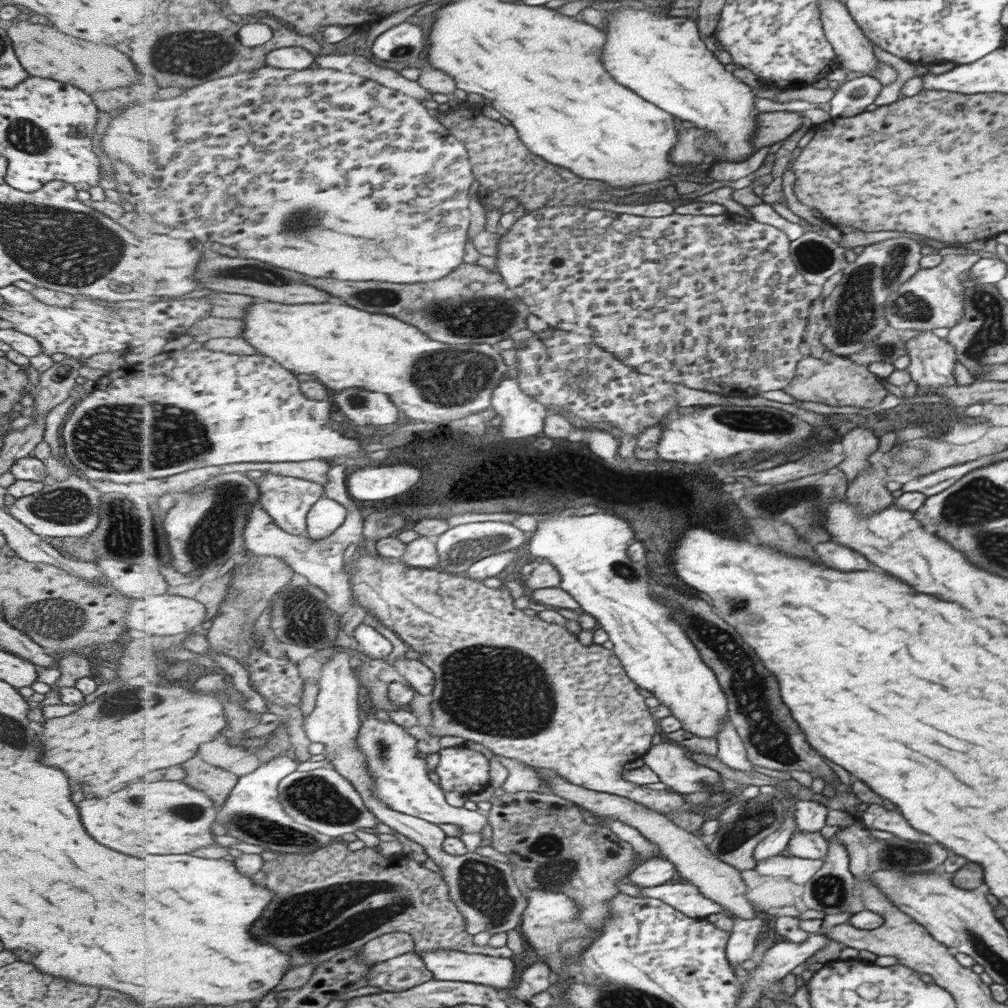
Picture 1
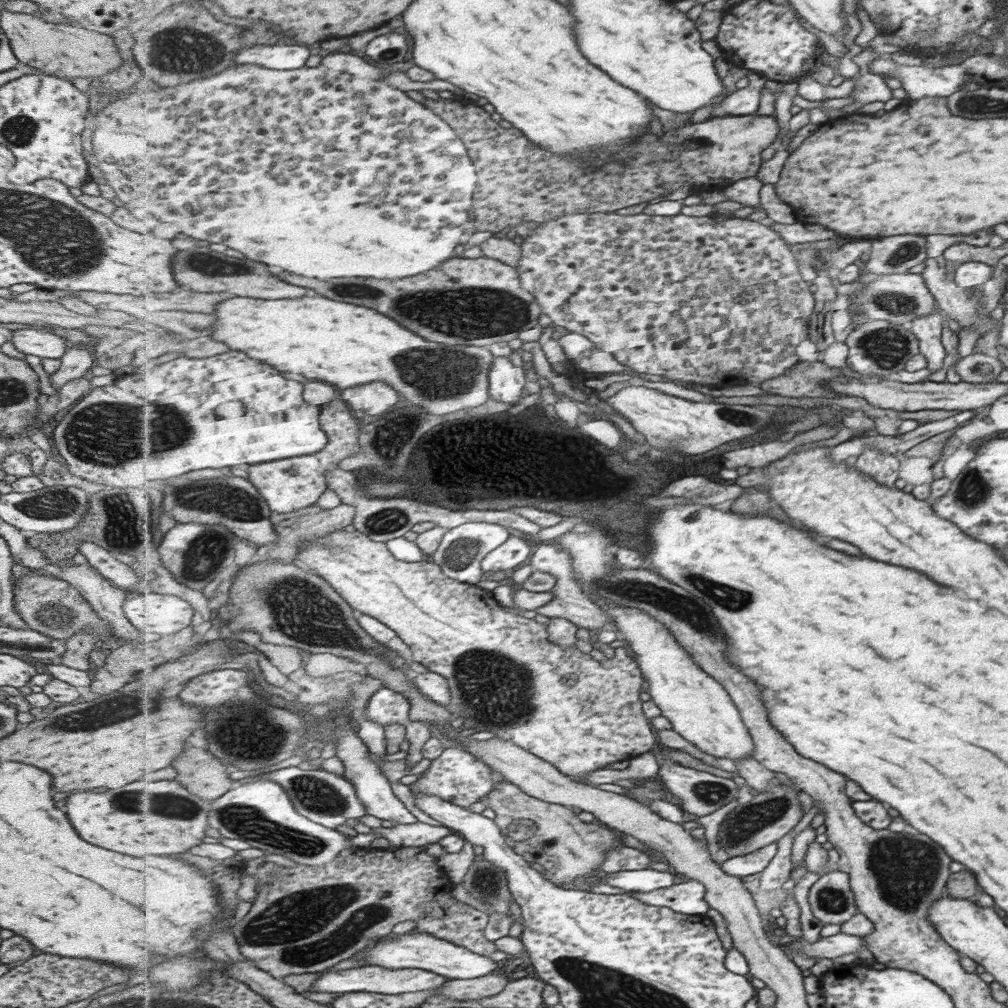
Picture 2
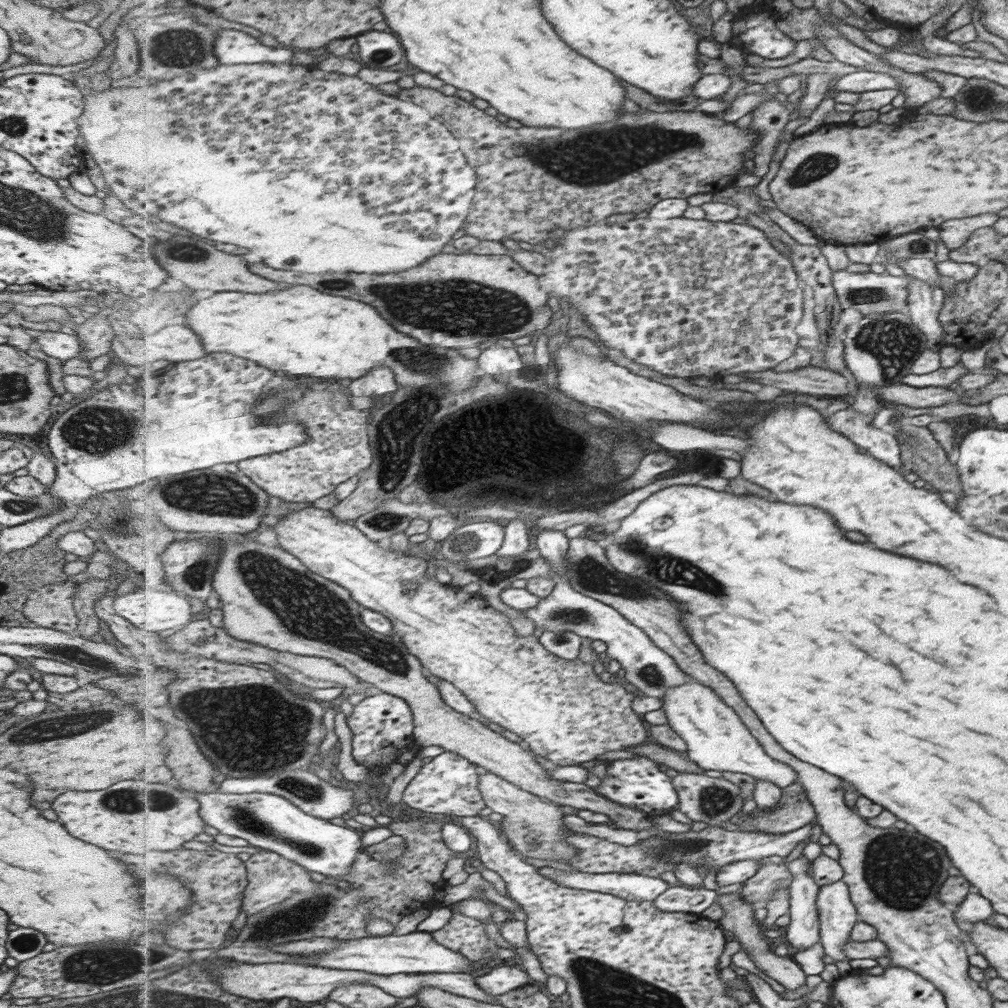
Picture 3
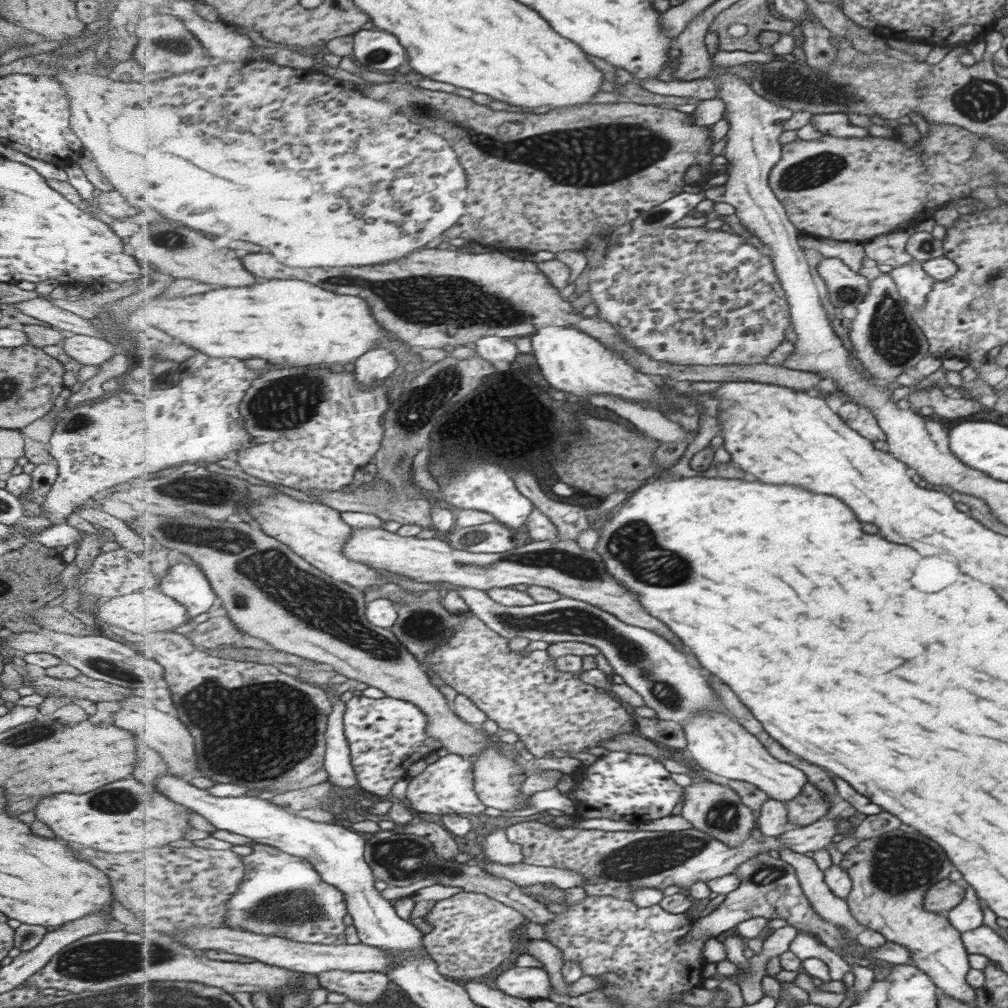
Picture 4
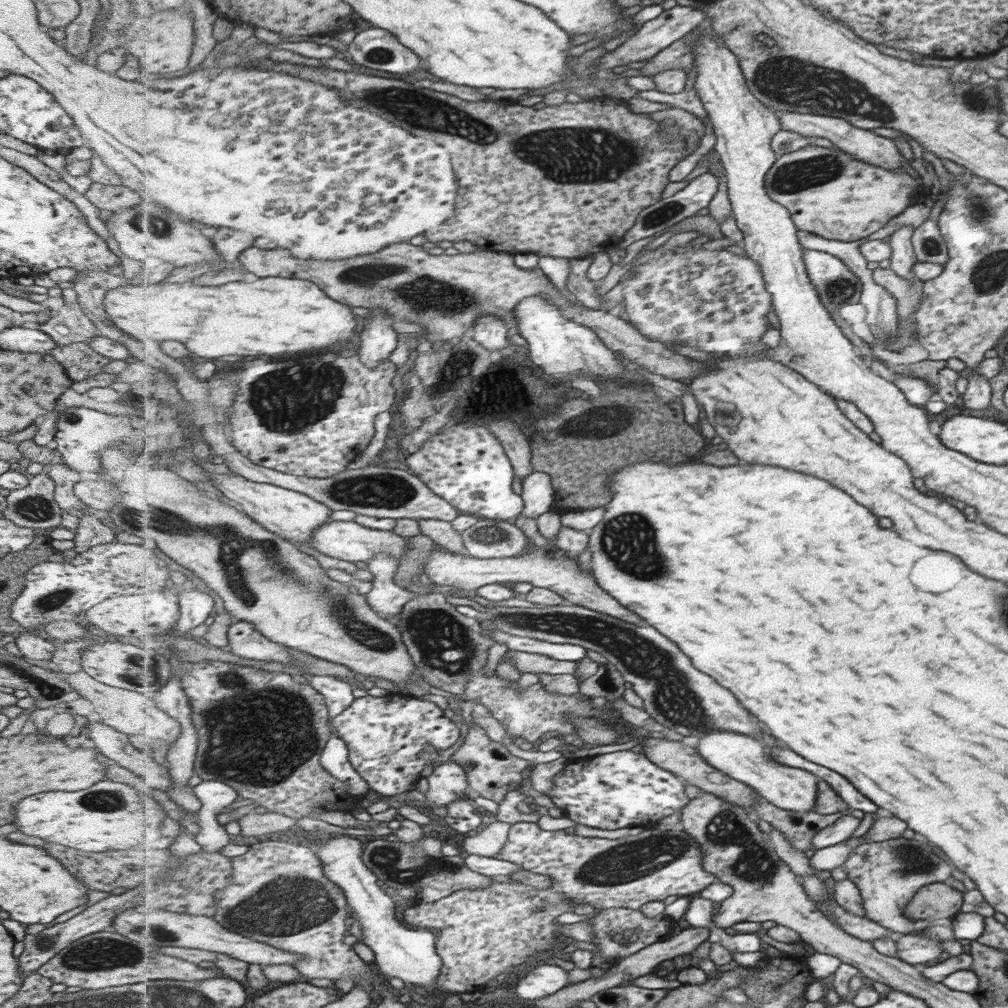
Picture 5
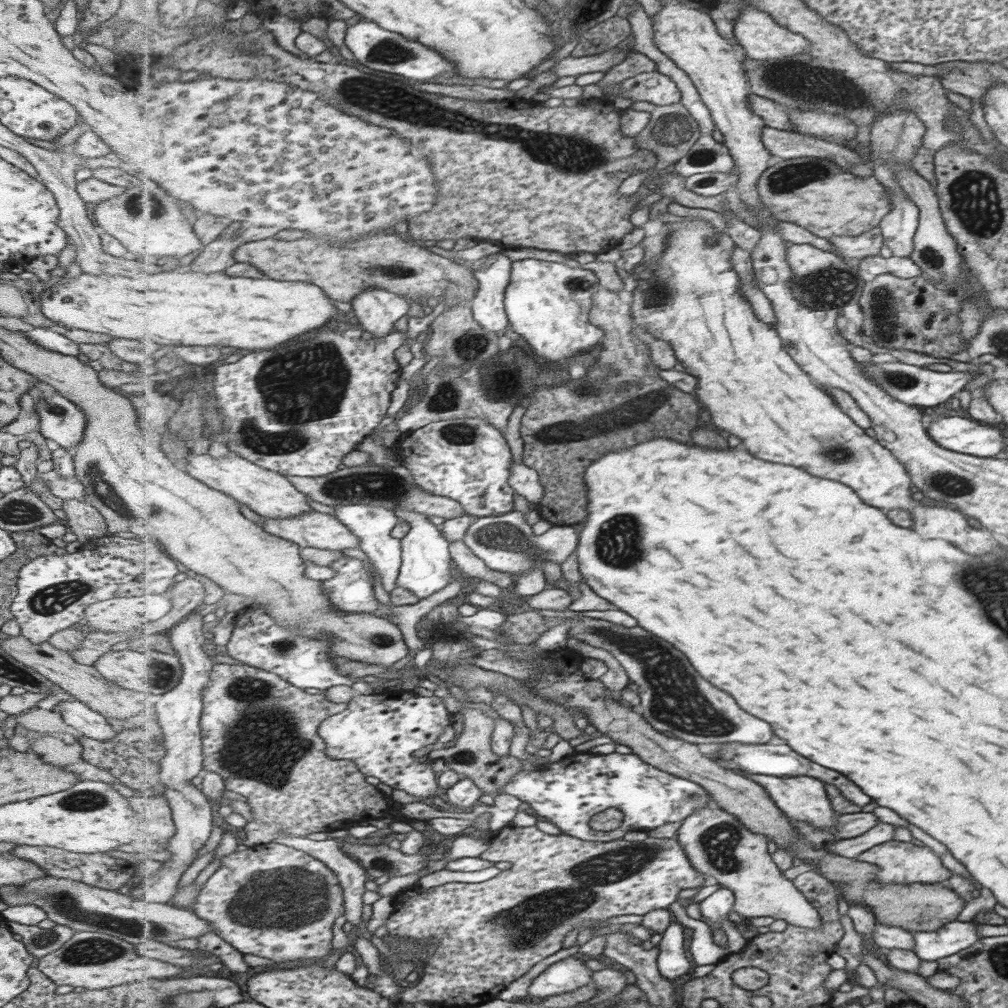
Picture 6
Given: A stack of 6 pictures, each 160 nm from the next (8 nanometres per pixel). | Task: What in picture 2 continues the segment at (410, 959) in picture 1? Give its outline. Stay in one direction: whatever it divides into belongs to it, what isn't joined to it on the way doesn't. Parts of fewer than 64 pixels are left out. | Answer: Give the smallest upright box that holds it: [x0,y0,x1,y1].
[310,965,450,995]

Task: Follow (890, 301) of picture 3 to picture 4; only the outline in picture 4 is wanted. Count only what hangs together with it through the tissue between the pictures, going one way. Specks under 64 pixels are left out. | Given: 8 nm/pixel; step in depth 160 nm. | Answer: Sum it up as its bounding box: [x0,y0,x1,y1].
[815,257,869,307]

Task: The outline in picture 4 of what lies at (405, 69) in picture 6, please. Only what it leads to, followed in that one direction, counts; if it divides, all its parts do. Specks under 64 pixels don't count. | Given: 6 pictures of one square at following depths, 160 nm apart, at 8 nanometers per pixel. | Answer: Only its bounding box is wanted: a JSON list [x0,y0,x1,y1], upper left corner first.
[353,27,407,72]

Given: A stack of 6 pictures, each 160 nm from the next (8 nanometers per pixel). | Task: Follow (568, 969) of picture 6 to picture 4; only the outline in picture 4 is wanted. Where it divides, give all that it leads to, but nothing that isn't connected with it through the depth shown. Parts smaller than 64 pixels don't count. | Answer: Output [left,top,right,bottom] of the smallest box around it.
[495,967,552,1000]

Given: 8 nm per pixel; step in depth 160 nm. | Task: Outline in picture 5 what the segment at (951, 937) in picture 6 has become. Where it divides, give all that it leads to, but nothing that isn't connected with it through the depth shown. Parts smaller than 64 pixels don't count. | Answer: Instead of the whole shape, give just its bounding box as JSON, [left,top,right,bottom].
[896,924,956,967]

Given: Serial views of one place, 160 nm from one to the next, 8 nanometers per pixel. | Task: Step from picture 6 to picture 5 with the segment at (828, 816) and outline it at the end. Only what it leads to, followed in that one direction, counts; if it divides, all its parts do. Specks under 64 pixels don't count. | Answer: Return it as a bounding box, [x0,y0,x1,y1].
[698,730,819,812]

